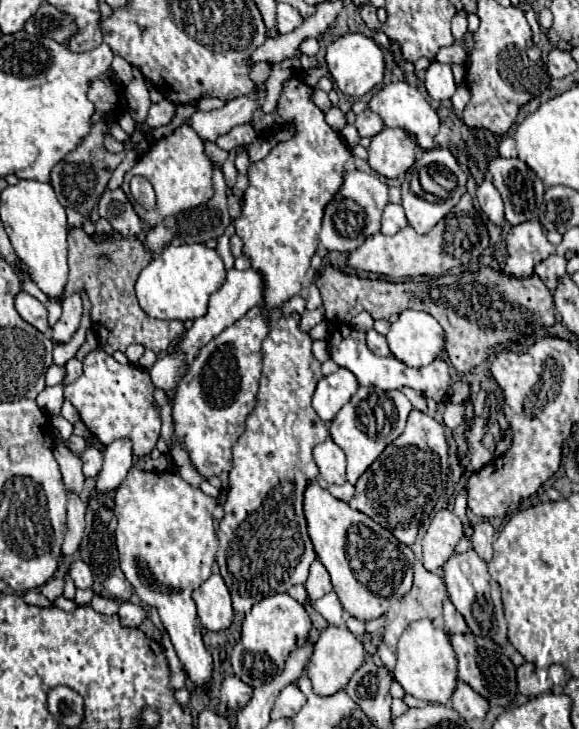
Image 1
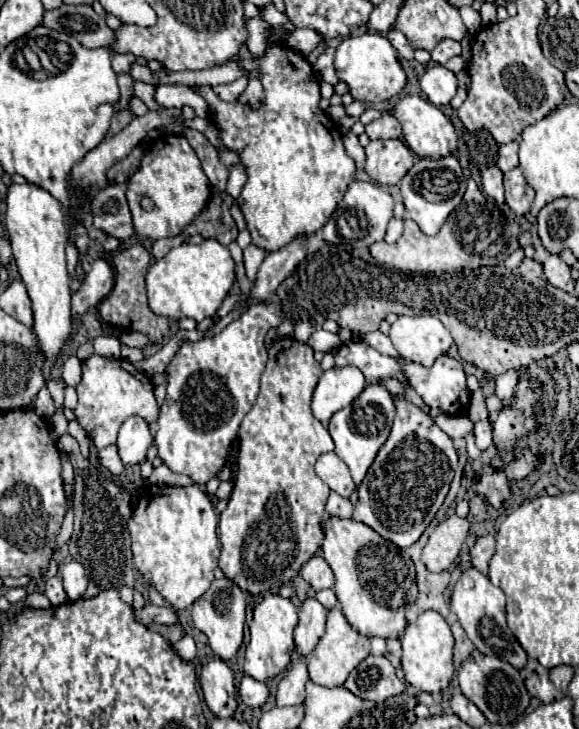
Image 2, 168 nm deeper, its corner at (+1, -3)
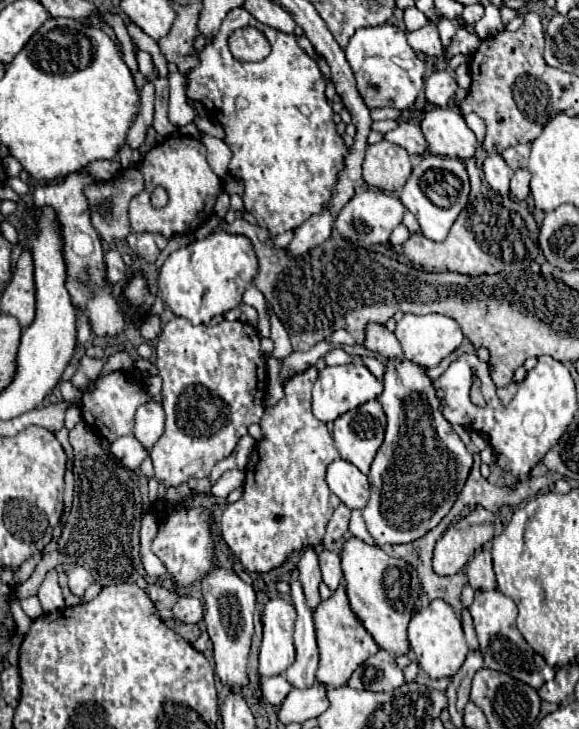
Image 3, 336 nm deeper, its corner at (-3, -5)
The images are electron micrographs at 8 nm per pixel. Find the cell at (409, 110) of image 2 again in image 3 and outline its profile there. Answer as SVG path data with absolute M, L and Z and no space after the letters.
M436 109L422 115L422 133L428 141L428 149L434 155L470 159L478 147L472 129L466 125L460 111Z

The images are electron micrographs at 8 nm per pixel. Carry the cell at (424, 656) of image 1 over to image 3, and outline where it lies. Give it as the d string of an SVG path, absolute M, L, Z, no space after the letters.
M432 599L428 607L420 609L412 617L408 625L408 639L412 651L418 657L418 665L430 675L430 679L454 677L468 655L468 645L464 639L460 617L452 609L452 605L448 605L444 599Z

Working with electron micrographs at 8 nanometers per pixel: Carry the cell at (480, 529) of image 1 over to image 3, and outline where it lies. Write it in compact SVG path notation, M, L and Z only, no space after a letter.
M488 549L476 553L468 563L468 583L474 591L492 591L496 589L496 575L492 569L492 557Z

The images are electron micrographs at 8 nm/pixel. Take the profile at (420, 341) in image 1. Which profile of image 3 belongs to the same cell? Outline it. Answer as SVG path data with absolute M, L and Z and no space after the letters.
M404 315L398 321L394 333L402 345L404 357L424 367L438 367L438 363L456 351L464 339L460 325L446 315Z

